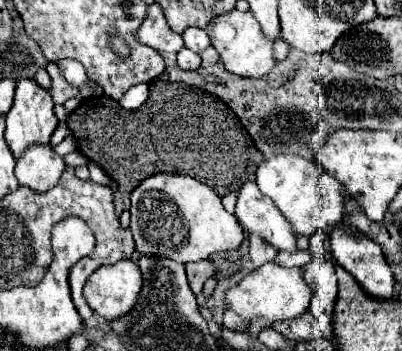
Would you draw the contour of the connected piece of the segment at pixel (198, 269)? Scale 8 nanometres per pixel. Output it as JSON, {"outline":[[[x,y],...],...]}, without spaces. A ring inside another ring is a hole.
{"outline":[[[206,259],[198,263],[188,263],[186,273],[188,273],[188,281],[190,281],[194,295],[202,295],[202,285],[216,273],[216,267],[210,259]]]}

